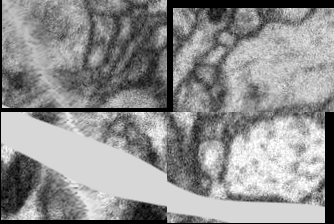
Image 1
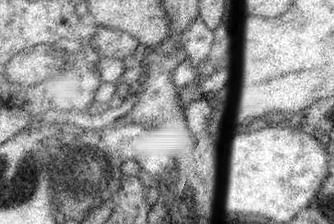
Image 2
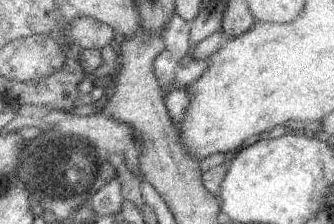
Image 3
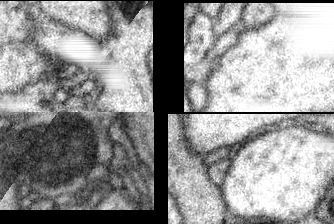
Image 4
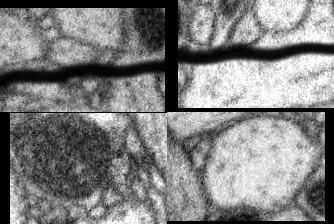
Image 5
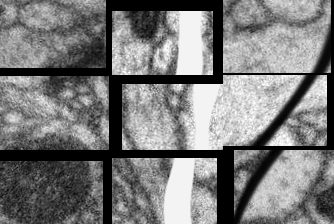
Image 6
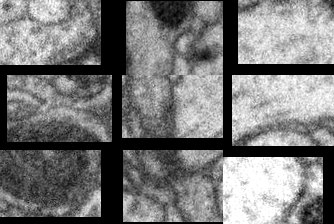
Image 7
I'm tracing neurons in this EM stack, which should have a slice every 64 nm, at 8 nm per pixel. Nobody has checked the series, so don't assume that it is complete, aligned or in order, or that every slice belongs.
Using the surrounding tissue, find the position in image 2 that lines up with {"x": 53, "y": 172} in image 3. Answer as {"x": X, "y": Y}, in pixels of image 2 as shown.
{"x": 68, "y": 181}

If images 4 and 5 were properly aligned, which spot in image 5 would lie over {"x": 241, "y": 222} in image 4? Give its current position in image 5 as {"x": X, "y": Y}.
{"x": 224, "y": 214}

